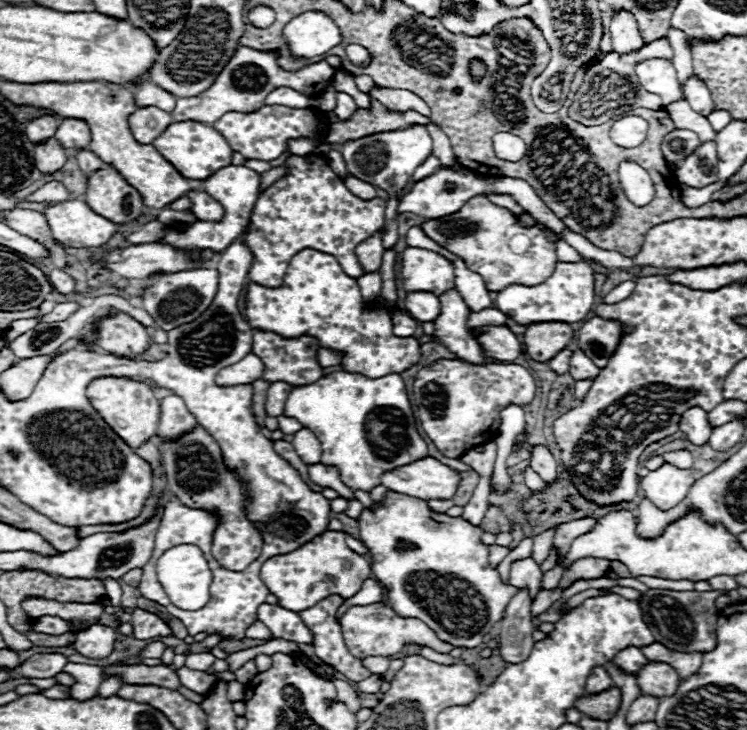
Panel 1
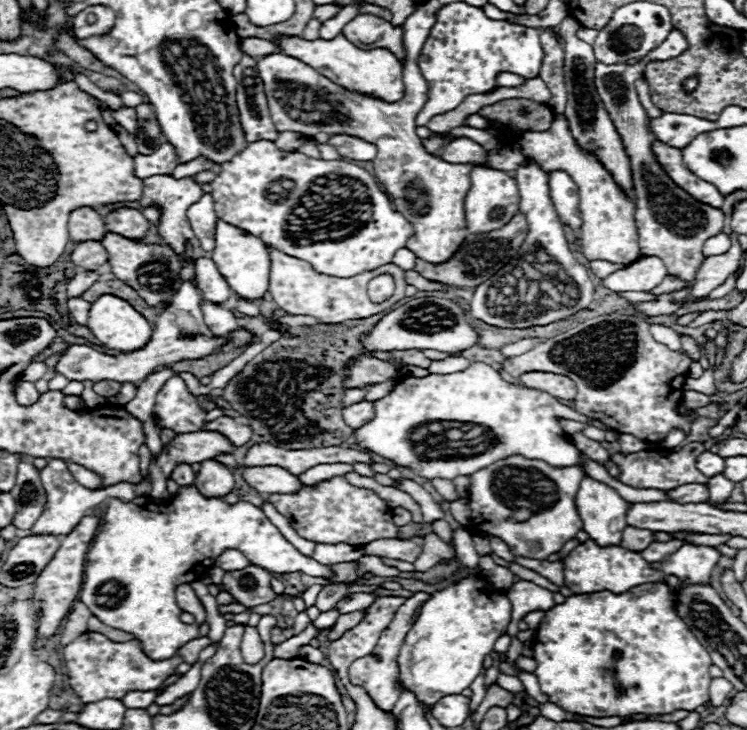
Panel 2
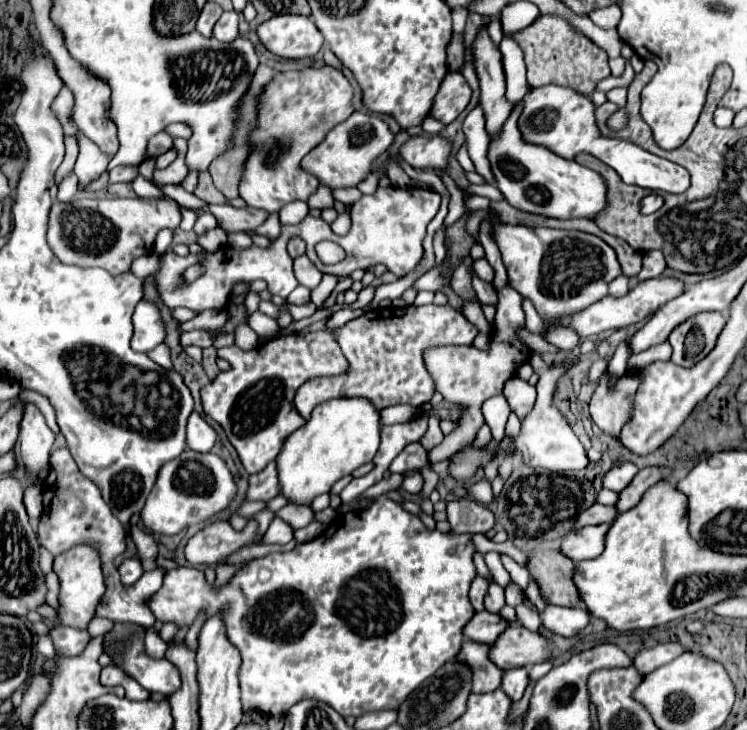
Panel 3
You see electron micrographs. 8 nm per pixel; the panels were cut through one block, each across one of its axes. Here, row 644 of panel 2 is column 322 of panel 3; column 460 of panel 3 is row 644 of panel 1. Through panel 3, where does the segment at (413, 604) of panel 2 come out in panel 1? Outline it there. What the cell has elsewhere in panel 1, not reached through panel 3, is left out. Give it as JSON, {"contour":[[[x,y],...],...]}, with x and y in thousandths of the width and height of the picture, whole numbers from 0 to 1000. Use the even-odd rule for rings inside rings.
{"contour":[[[439,816],[431,825],[410,833],[402,841],[410,858],[415,858],[420,868],[418,885],[423,888],[423,899],[442,912],[447,912],[455,923],[461,923],[471,934],[482,934],[495,926],[495,921],[485,912],[485,904],[474,901],[458,877],[458,863],[452,849],[447,847],[450,836],[461,822],[455,816]]]}

